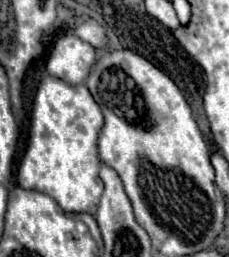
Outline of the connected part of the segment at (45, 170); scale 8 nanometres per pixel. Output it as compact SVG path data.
M44 76L34 96L30 140L18 166L18 184L50 196L64 212L96 214L104 190L104 182L98 176L98 134L102 126L102 110L84 84L68 86L58 78Z

